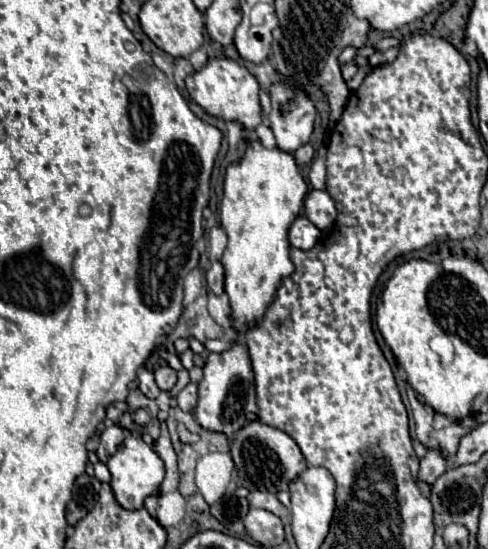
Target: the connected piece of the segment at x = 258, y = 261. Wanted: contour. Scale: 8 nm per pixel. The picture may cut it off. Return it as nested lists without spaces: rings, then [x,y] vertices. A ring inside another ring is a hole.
[[[249,140],[245,152],[239,162],[227,166],[225,182],[223,182],[223,200],[221,200],[221,226],[227,232],[227,246],[223,252],[223,268],[225,268],[225,292],[231,302],[233,328],[239,332],[245,324],[253,324],[259,316],[263,316],[265,308],[273,302],[275,290],[281,284],[281,278],[289,276],[295,268],[289,260],[289,226],[299,216],[309,186],[301,174],[301,166],[295,160],[295,154],[275,148],[265,148],[257,140]]]

